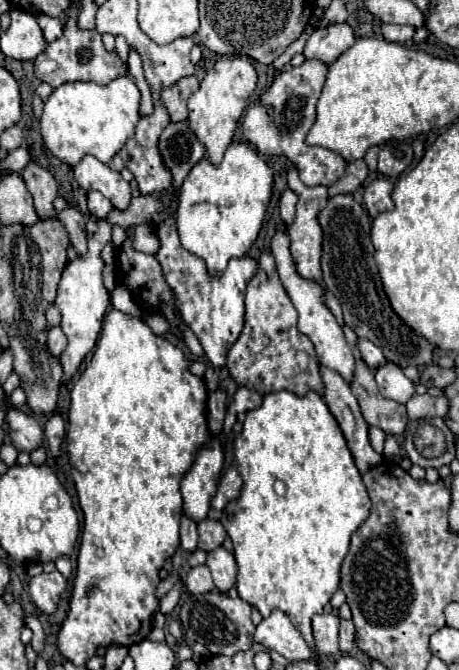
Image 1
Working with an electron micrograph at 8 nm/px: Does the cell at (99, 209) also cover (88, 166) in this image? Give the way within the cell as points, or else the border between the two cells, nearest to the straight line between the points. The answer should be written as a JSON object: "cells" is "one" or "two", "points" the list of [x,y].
{"cells":"two","points":[[86,192],[94,190],[100,191],[105,197],[107,197],[107,199],[109,199],[109,201],[111,201],[114,210]]}

